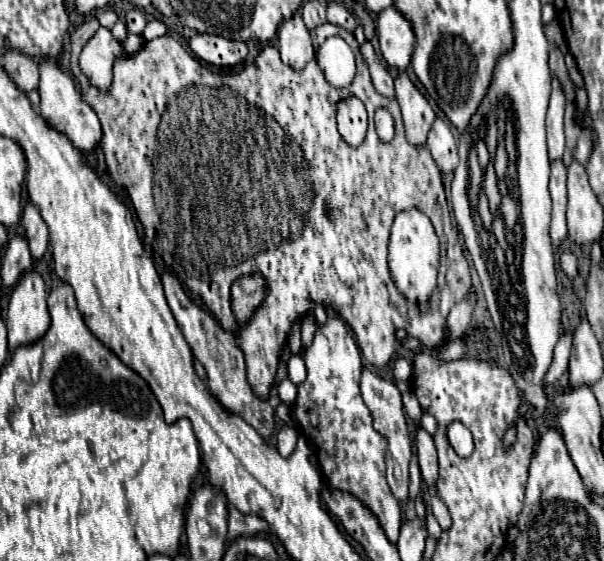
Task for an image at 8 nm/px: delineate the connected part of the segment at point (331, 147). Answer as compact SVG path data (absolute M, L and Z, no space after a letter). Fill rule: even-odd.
M96 16L86 19L83 25L71 33L71 73L75 75L83 99L95 109L103 137L101 149L107 161L107 169L119 185L123 185L137 209L141 223L146 225L145 235L149 235L150 227L153 231L161 229L161 249L167 249L167 237L173 231L173 243L179 245L179 257L175 261L183 261L184 269L177 269L183 277L185 285L201 295L207 309L213 313L221 327L227 333L235 335L235 345L243 351L247 363L247 381L253 393L267 401L271 389L275 385L275 373L279 367L279 351L287 341L291 325L303 317L311 309L311 301L321 303L333 309L355 333L357 345L365 361L373 367L385 367L389 361L395 359L397 351L401 349L401 341L397 339L397 331L405 329L413 337L419 337L425 349L437 353L443 343L445 322L450 310L467 296L471 286L470 268L463 255L463 247L459 245L458 230L451 228L445 217L444 233L447 241L447 259L449 267L445 273L445 284L439 293L439 307L437 311L431 307L420 309L410 303L400 292L395 291L395 283L391 279L391 271L387 267L389 255L389 233L397 213L407 209L419 209L423 213L435 213L439 217L439 225L443 225L443 211L447 209L445 191L441 173L431 159L427 147L413 147L405 139L401 111L395 99L387 99L379 95L371 83L369 71L361 59L359 45L353 33L345 29L325 23L321 27L311 29L313 47L317 49L327 37L339 35L343 37L355 53L357 61L357 75L351 87L335 89L331 87L317 61L309 61L303 71L291 69L281 63L277 47L265 47L253 61L243 63L241 69L235 69L235 75L227 73L213 73L211 69L203 67L203 63L185 51L180 41L175 41L171 35L163 35L159 39L147 41L139 53L129 57L121 57L113 65L113 85L107 91L95 89L83 71L79 69L79 53L83 45L89 41L100 23ZM349 95L363 99L365 109L369 113L369 131L365 141L351 149L341 135L337 133L335 125L335 109L337 103ZM377 107L389 109L395 119L395 137L389 143L379 141L375 127L373 127L373 113ZM167 135L167 141L161 137ZM153 163L155 163L155 177L161 187L161 195L165 201L165 213L161 223L160 215L153 199ZM147 177L151 179L151 197L147 195ZM325 201L329 201L333 209L333 219L325 217ZM239 275L263 275L265 279L265 299L253 311L249 321L241 327L235 319L231 309L231 295L229 287L233 285L235 277Z

